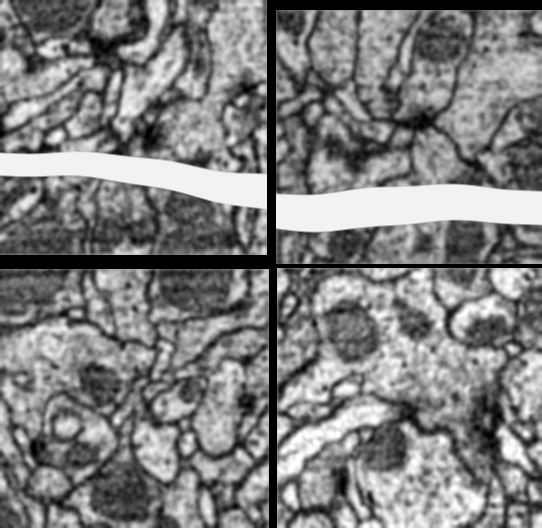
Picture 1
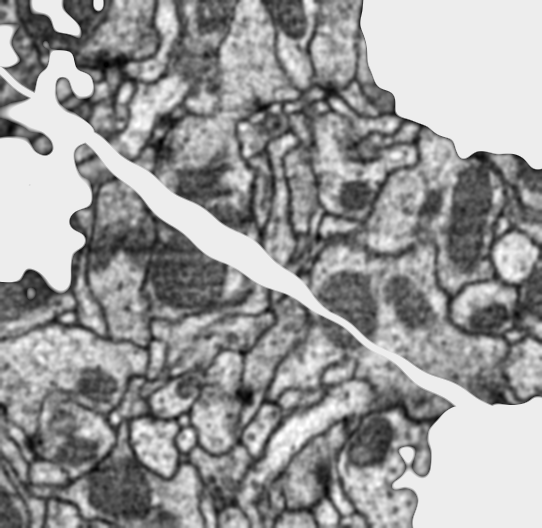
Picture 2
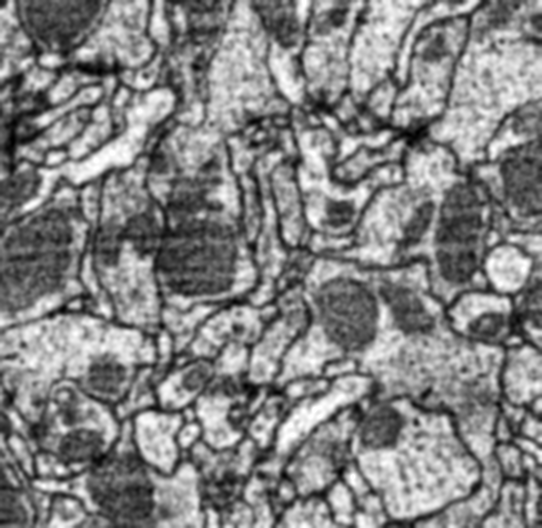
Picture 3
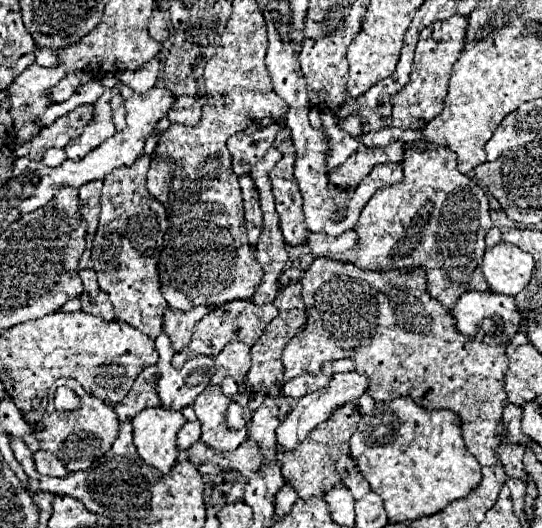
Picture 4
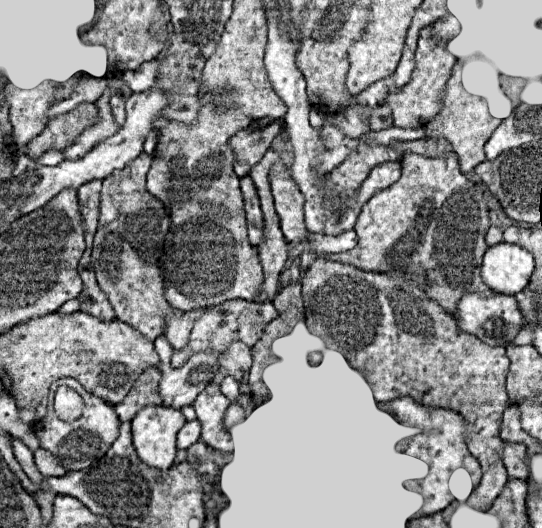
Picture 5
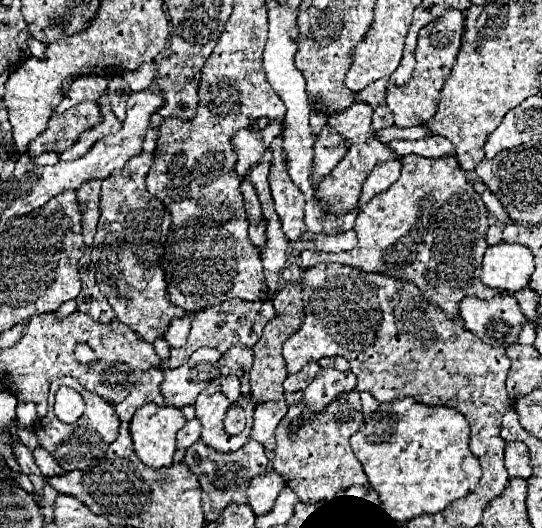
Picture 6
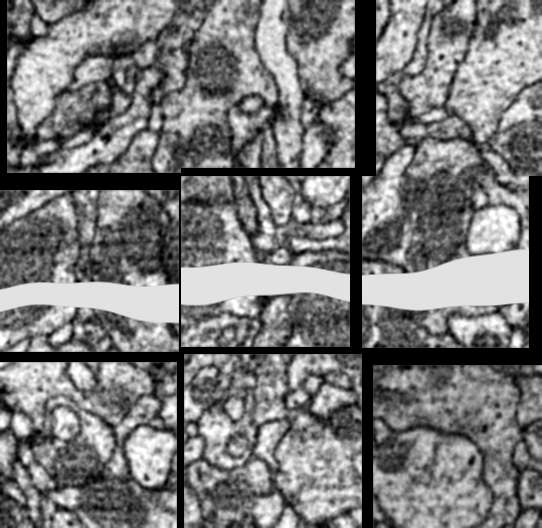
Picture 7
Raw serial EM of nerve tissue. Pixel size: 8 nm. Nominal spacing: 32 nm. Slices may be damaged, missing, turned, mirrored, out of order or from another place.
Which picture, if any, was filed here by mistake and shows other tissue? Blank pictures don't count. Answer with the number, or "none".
none

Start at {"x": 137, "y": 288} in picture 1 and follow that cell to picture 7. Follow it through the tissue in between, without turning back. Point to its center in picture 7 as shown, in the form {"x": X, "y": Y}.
{"x": 127, "y": 252}

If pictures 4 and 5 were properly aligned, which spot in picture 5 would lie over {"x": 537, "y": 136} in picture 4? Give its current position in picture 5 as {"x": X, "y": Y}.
{"x": 537, "y": 136}

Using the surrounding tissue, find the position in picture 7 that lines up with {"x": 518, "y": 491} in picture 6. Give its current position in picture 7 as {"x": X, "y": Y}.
{"x": 529, "y": 520}

